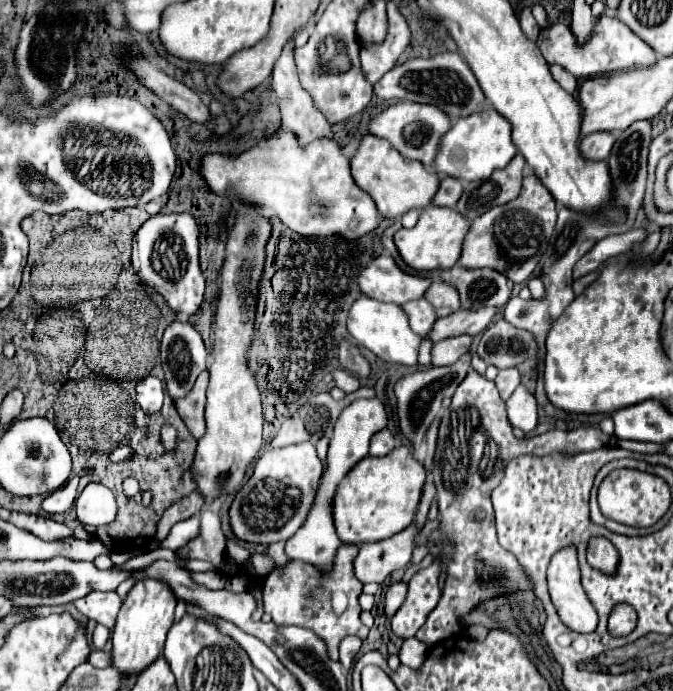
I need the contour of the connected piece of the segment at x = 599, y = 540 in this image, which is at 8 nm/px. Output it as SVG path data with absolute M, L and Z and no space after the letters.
M591 537L587 545L587 561L596 569L613 573L617 567L617 549L605 537Z

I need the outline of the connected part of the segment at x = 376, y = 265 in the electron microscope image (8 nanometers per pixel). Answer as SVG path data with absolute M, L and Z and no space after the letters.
M389 255L375 257L367 267L359 271L357 281L361 295L395 305L421 299L431 285L431 281L425 277L403 273Z

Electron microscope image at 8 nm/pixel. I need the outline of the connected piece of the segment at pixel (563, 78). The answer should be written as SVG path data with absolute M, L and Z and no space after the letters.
M549 65L549 71L551 71L553 79L555 79L563 89L567 89L569 93L575 93L575 91L577 91L577 81L575 81L575 77L573 77L569 71L565 71L565 69L559 67L559 65Z

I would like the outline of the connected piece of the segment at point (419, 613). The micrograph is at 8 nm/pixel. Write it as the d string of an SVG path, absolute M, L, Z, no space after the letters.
M431 563L427 569L421 569L411 577L407 599L395 613L395 623L391 617L391 627L395 627L395 635L401 635L403 639L413 637L417 629L425 623L427 615L441 599L439 575L439 563Z

